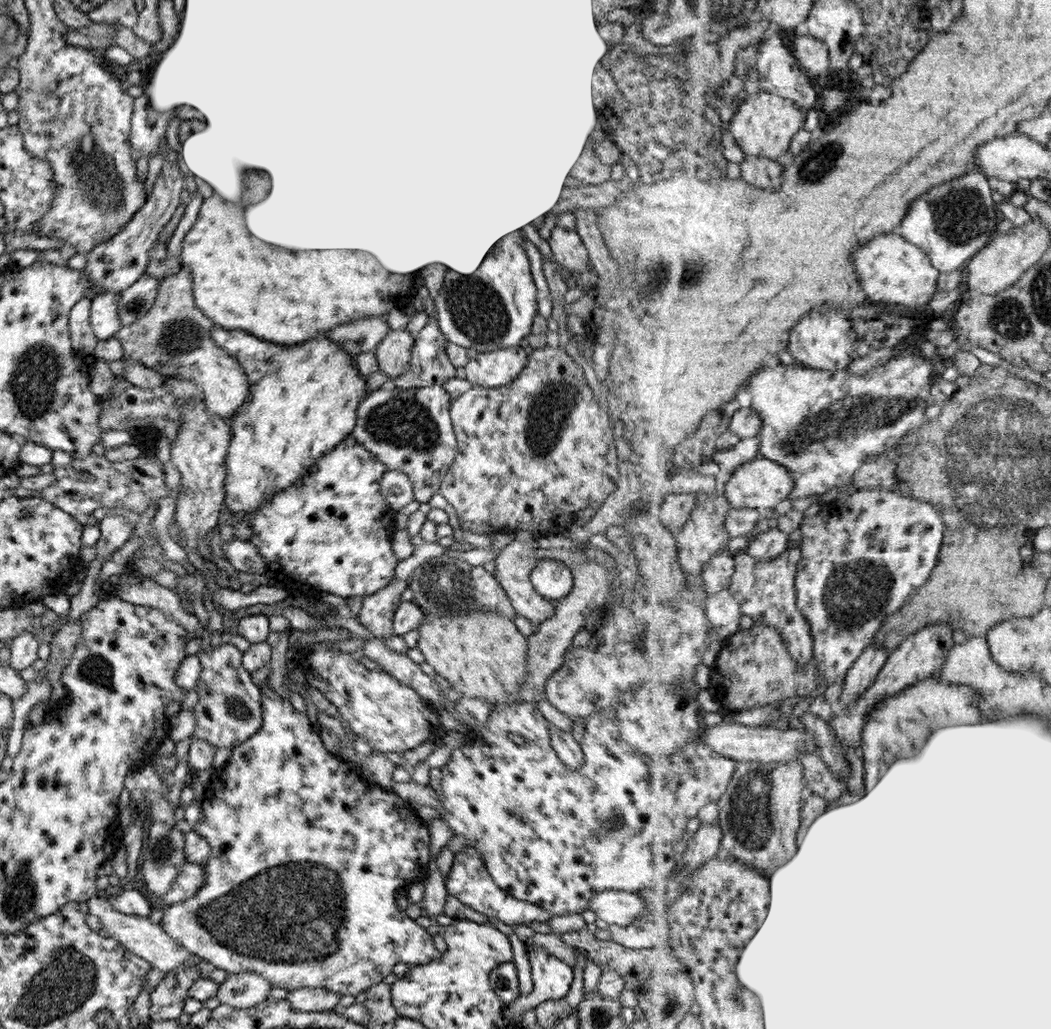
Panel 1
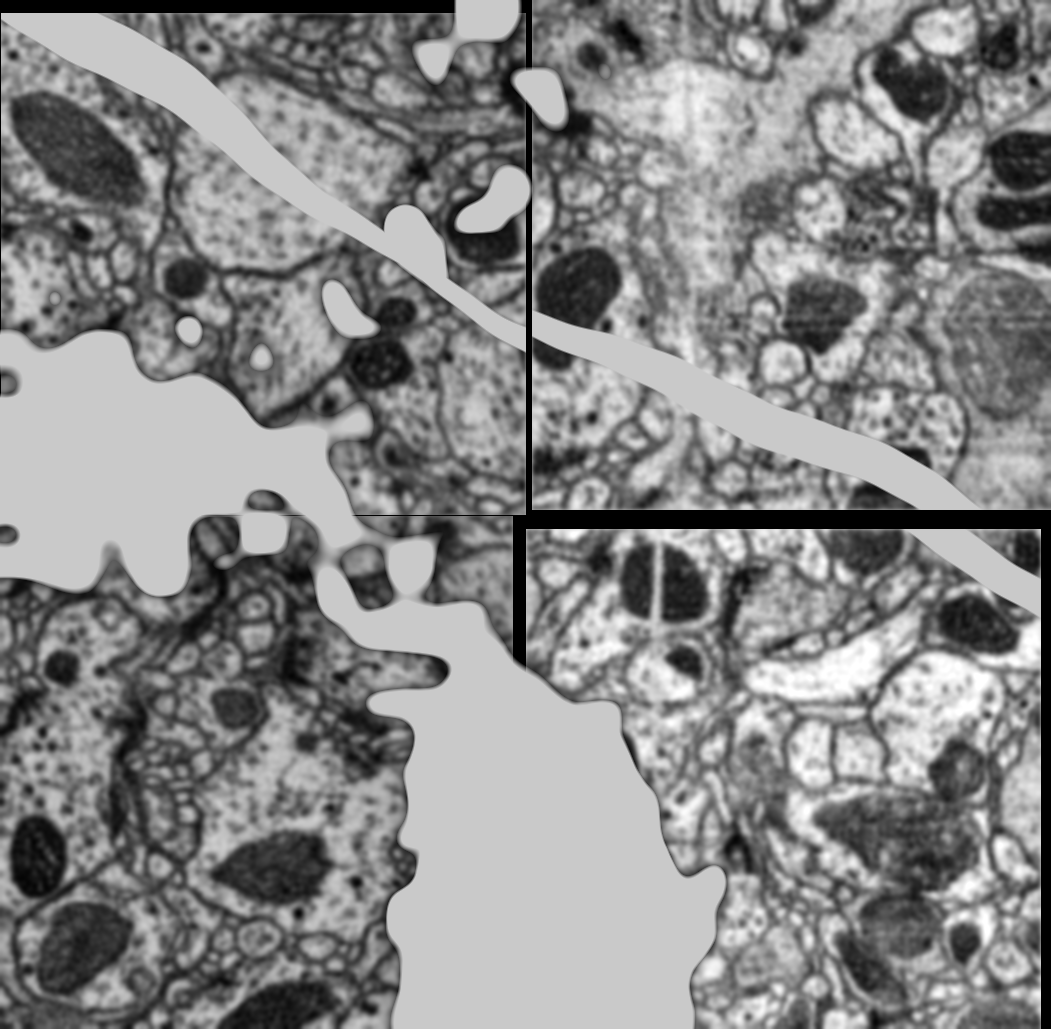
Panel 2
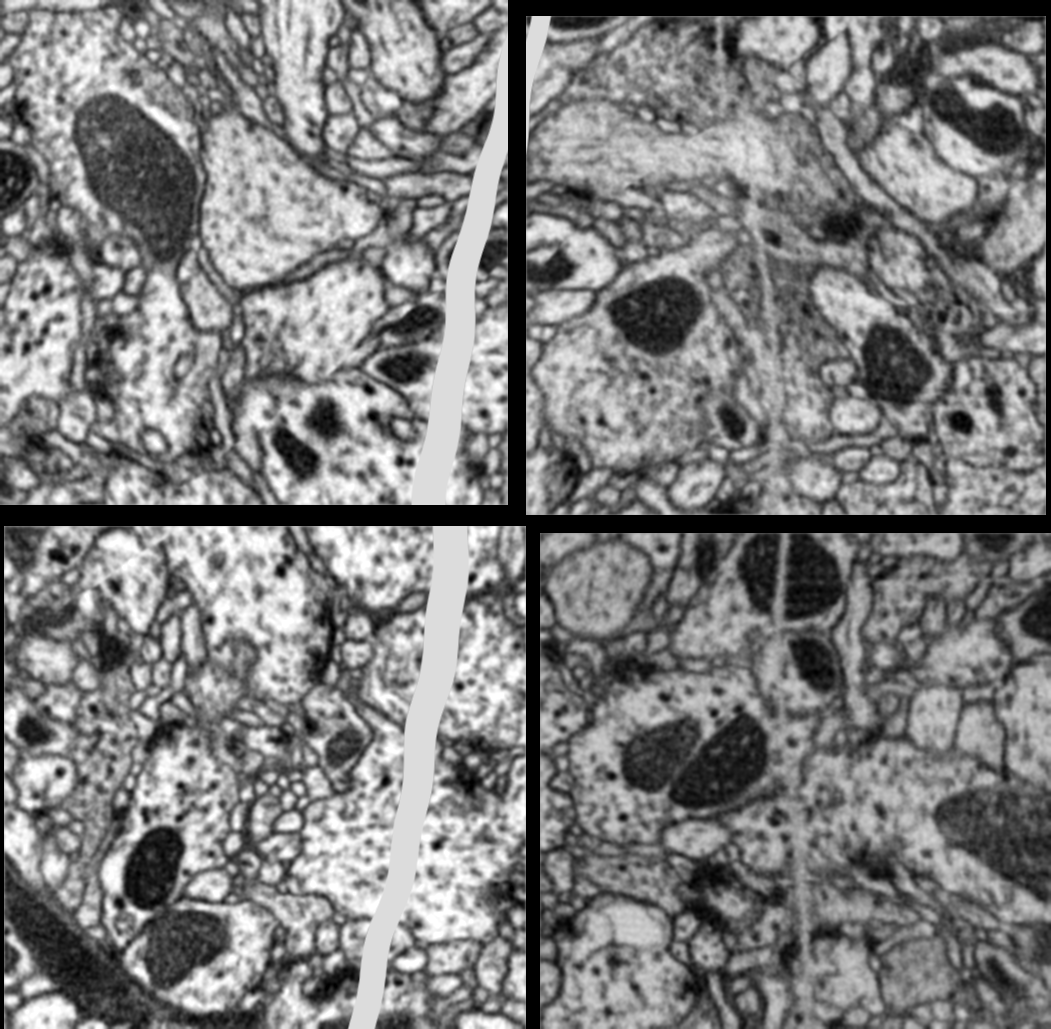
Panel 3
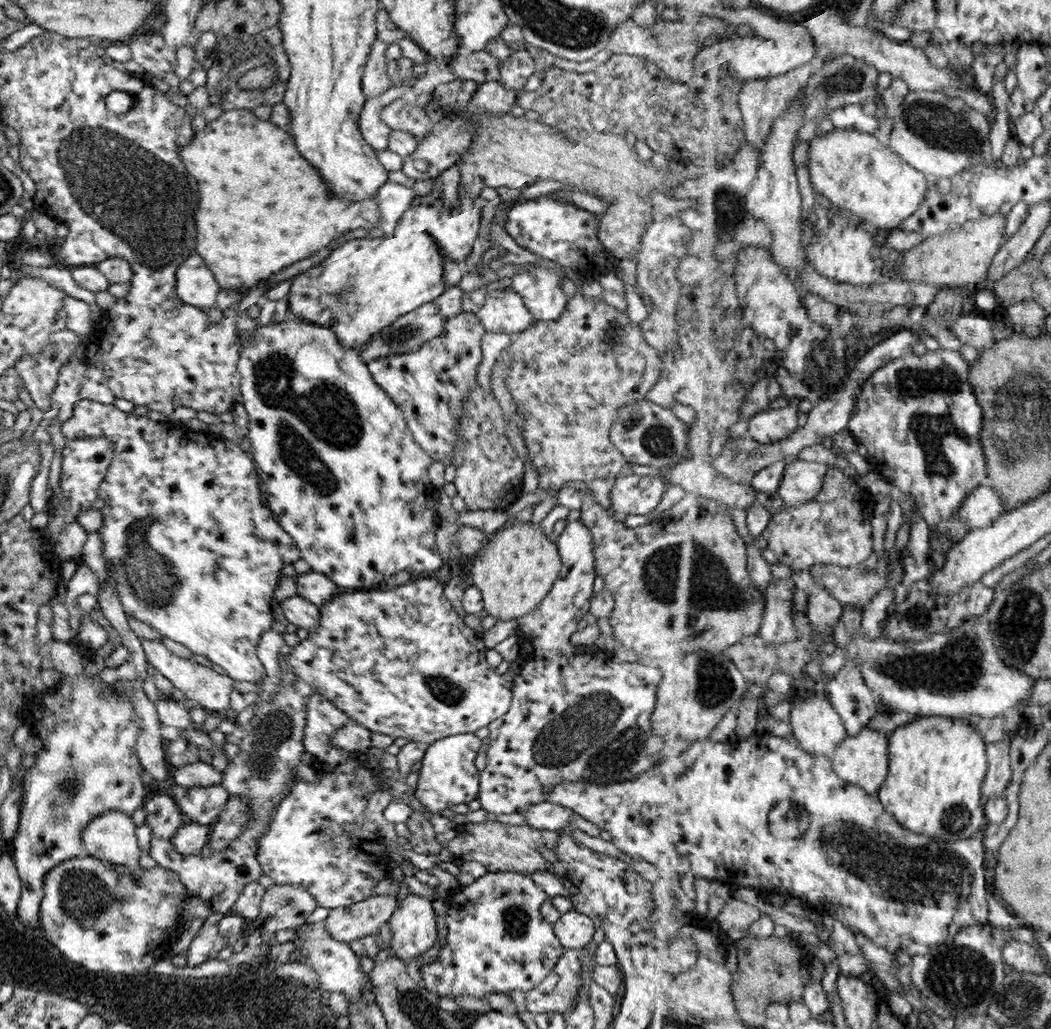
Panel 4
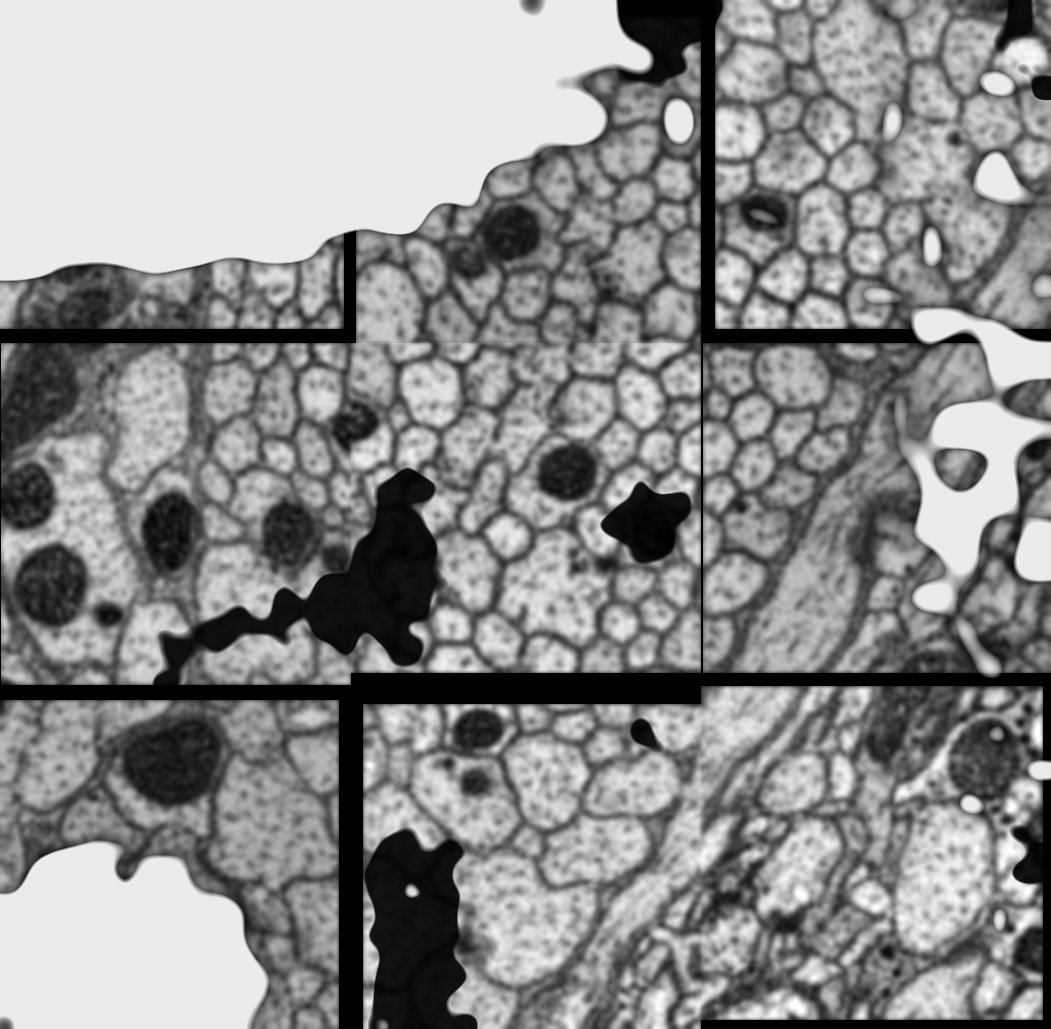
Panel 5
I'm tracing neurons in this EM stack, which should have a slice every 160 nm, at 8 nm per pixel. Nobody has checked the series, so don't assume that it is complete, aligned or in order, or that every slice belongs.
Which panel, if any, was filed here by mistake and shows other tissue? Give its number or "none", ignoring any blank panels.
5

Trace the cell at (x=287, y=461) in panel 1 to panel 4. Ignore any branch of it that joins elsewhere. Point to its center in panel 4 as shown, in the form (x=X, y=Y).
(x=395, y=267)

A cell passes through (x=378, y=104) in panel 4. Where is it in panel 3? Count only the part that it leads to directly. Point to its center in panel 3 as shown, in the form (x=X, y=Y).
(x=338, y=131)

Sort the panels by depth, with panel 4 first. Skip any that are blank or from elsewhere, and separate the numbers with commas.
4, 3, 2, 1

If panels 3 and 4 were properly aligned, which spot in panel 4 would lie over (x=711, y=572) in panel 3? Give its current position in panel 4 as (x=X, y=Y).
(x=621, y=578)

